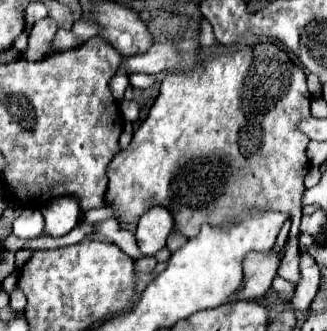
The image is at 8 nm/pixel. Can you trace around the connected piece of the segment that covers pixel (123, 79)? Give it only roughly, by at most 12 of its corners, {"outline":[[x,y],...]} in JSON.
{"outline":[[123,67],[117,69],[109,87],[115,100],[124,98],[129,77]]}

